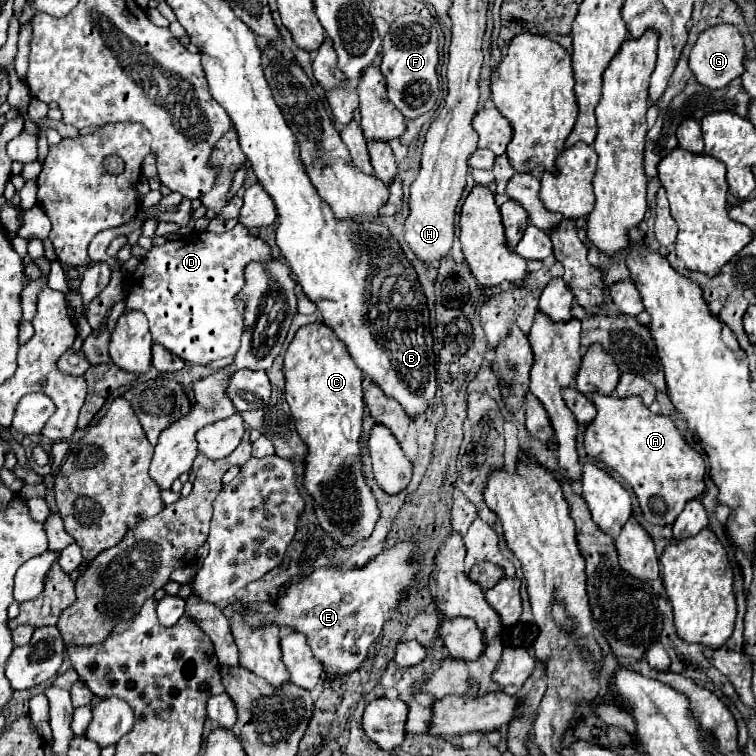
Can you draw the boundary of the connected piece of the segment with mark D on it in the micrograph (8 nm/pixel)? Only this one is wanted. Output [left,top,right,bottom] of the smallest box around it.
[126,223,272,365]

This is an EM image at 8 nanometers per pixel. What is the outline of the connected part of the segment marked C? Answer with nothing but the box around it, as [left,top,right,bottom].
[284,323,380,545]

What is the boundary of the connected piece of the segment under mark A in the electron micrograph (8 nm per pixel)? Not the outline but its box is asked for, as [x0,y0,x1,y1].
[586,395,704,525]

